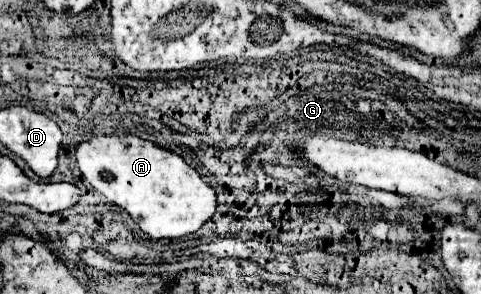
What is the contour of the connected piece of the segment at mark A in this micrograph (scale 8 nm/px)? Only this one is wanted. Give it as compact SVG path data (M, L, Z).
M103 135L103 137L95 137L91 141L85 141L77 147L77 163L79 163L83 177L101 195L105 195L107 201L123 207L133 217L133 221L141 227L141 231L147 233L149 237L175 239L175 237L191 235L205 221L209 221L215 213L215 207L217 207L215 191L201 179L201 175L191 165L187 165L183 161L183 157L177 155L175 151L159 147L137 135Z

